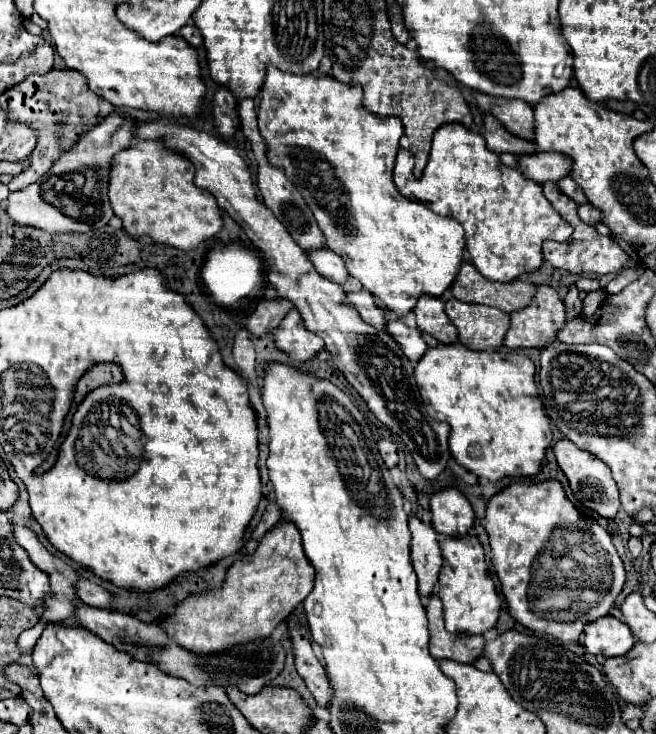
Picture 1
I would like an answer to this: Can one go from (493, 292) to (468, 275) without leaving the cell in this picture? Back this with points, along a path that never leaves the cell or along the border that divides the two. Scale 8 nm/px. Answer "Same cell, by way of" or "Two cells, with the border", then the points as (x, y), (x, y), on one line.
Same cell, by way of (481, 280)

